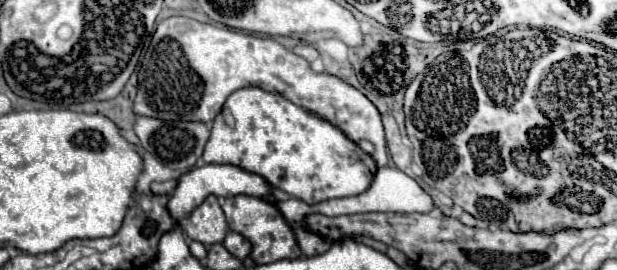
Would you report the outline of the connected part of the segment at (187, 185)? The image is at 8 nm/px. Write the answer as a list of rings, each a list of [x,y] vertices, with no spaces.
[[[204,164],[198,168],[192,168],[188,172],[184,172],[178,178],[178,184],[174,188],[174,192],[168,198],[168,214],[172,216],[172,220],[184,220],[196,206],[200,206],[210,194],[214,196],[236,196],[236,194],[248,194],[248,196],[258,196],[270,202],[276,202],[276,198],[272,196],[272,186],[258,174],[246,172],[238,166],[232,164]]]

